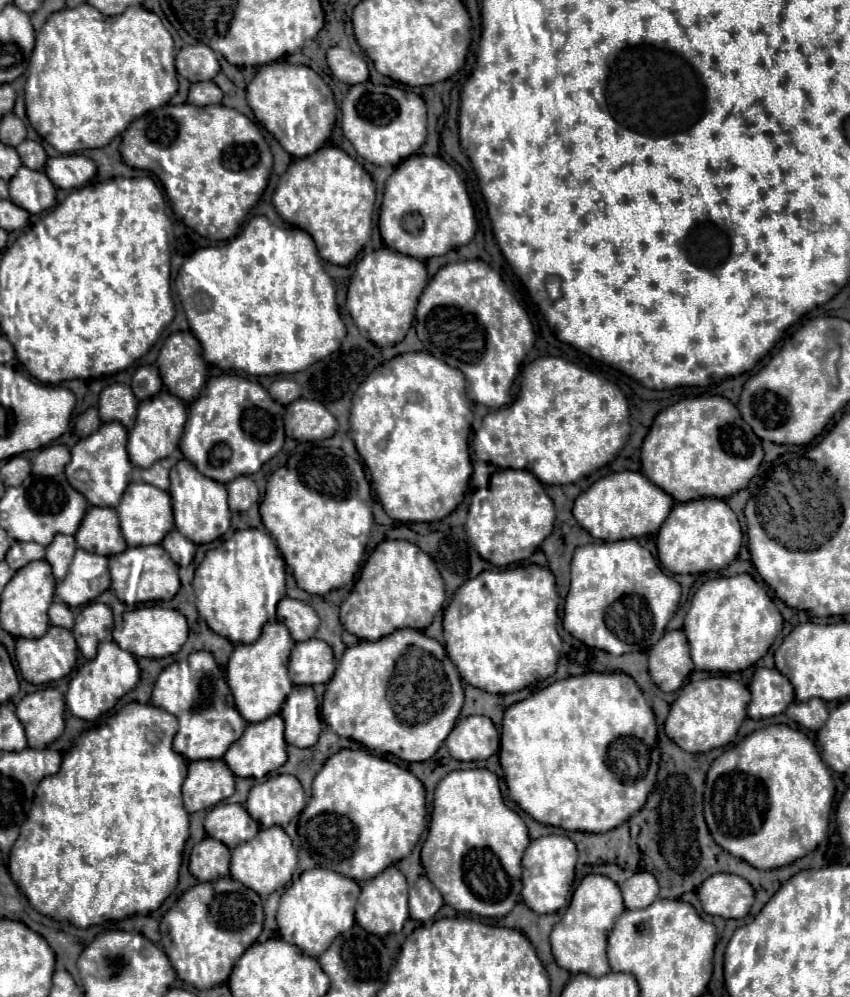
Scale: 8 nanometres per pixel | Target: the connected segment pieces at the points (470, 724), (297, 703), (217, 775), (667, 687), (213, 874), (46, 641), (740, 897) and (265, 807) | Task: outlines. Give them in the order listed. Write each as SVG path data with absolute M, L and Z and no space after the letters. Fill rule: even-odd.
M470 715L456 723L446 737L446 747L458 761L488 759L500 749L500 733L488 717Z
M296 685L288 695L282 717L286 723L284 737L290 745L296 747L312 747L322 731L322 723L318 717L318 703L314 689L310 685Z
M222 759L190 761L188 777L182 785L188 813L214 807L234 793L234 773Z
M666 631L664 637L648 649L648 657L650 677L666 693L680 689L694 669L688 639L682 631Z
M204 837L190 853L190 873L198 881L216 881L228 875L230 851L222 841Z
M50 627L44 637L38 637L38 639L22 639L20 637L20 639L16 639L14 655L16 655L16 661L18 661L22 677L28 683L42 685L42 683L50 683L50 681L66 677L72 671L72 667L76 665L78 649L76 649L74 635L68 629Z
M716 873L700 885L698 899L704 913L708 915L718 915L722 919L740 919L750 911L754 903L754 889L740 875Z
M294 775L268 777L264 783L258 783L250 789L248 801L246 801L248 813L252 813L252 817L256 817L256 821L260 821L260 827L272 827L272 825L286 827L290 823L290 819L304 809L304 805L306 805L306 795L304 795L300 781Z

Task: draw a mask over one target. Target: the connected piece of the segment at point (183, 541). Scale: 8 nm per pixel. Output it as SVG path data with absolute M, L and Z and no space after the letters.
M172 529L172 531L164 537L162 545L164 545L164 549L168 551L168 555L172 557L172 561L176 561L176 565L186 567L186 565L192 563L196 545L194 545L192 541L188 541L184 535L180 535L176 529Z

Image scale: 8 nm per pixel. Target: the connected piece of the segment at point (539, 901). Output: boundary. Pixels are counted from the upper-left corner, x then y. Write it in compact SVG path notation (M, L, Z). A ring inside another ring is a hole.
M548 835L534 839L522 857L522 901L534 913L556 913L566 905L566 897L574 883L574 867L576 867L576 845L566 835Z

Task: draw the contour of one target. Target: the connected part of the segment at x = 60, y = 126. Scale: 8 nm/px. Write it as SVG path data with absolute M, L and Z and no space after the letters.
M82 3L74 9L62 9L48 17L36 33L36 47L25 73L26 115L38 135L60 153L76 153L94 147L106 147L136 117L170 103L178 91L174 67L174 41L160 17L142 5L128 7L122 15L102 15L96 7Z

